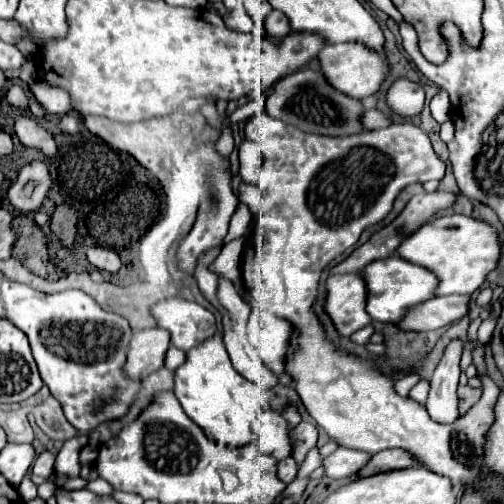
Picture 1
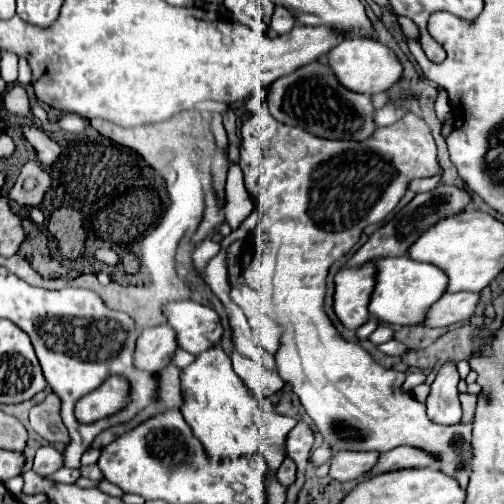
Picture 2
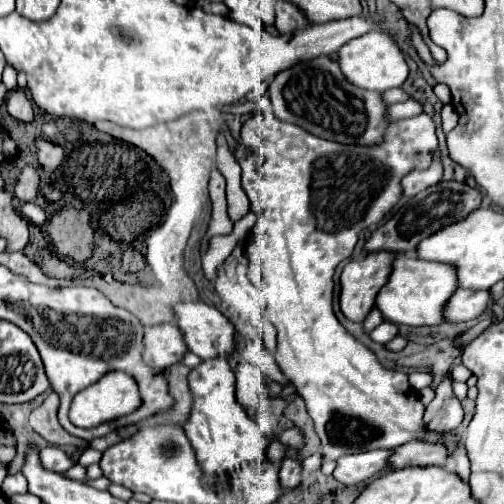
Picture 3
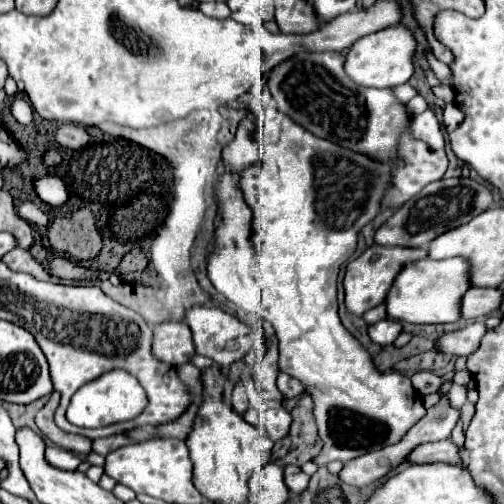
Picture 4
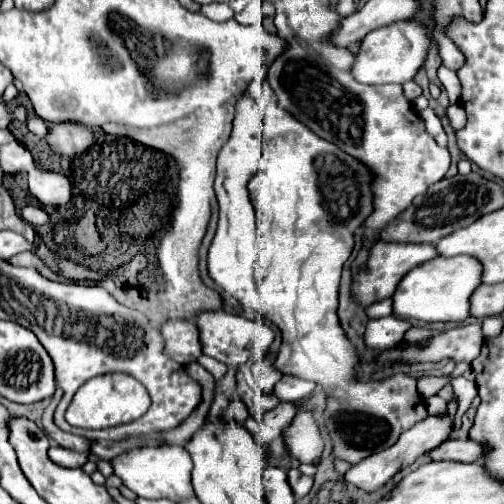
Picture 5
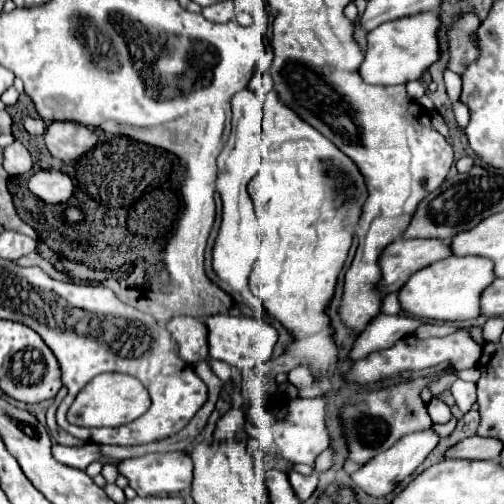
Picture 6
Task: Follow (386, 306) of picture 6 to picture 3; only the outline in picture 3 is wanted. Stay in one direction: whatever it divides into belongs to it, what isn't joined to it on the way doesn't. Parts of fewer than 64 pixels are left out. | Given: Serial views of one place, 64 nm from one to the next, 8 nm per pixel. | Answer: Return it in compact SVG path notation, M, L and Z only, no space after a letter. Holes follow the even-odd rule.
M374 308L374 310L366 316L366 320L364 320L364 332L366 332L366 334L370 334L378 324L382 324L382 320L384 320L384 318L382 318L382 314Z

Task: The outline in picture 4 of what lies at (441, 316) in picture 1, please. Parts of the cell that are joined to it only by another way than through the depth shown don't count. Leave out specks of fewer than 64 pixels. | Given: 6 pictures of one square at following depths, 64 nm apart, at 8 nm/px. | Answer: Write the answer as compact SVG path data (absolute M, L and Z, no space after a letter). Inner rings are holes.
M470 288L460 302L460 316L464 320L484 318L486 314L498 310L502 292L498 288Z

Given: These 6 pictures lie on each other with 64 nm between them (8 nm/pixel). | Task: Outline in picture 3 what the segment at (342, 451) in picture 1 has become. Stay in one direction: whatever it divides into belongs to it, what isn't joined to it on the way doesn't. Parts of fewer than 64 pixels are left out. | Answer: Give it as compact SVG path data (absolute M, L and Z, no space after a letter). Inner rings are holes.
M370 450L370 452L340 456L340 460L336 460L334 478L346 486L360 484L382 472L388 464L390 454L392 454L390 450Z

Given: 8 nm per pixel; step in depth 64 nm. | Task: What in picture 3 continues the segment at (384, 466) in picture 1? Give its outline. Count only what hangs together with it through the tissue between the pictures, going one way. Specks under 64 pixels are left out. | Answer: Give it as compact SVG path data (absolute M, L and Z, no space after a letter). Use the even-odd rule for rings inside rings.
M408 442L398 446L390 460L390 468L406 468L406 466L444 466L448 458L448 448L444 444L428 444L428 442Z

